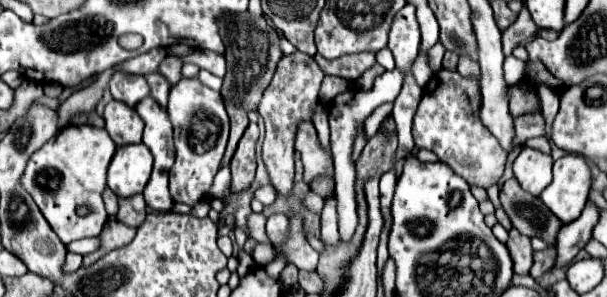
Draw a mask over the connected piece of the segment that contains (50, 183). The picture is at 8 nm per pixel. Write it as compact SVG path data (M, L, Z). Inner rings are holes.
M66 125L28 159L28 165L22 173L22 187L32 195L38 209L42 215L46 215L46 221L64 245L76 239L98 235L108 221L102 193L106 189L106 169L114 151L116 145L106 129L92 125ZM78 205L88 205L92 213L88 217L78 217Z

